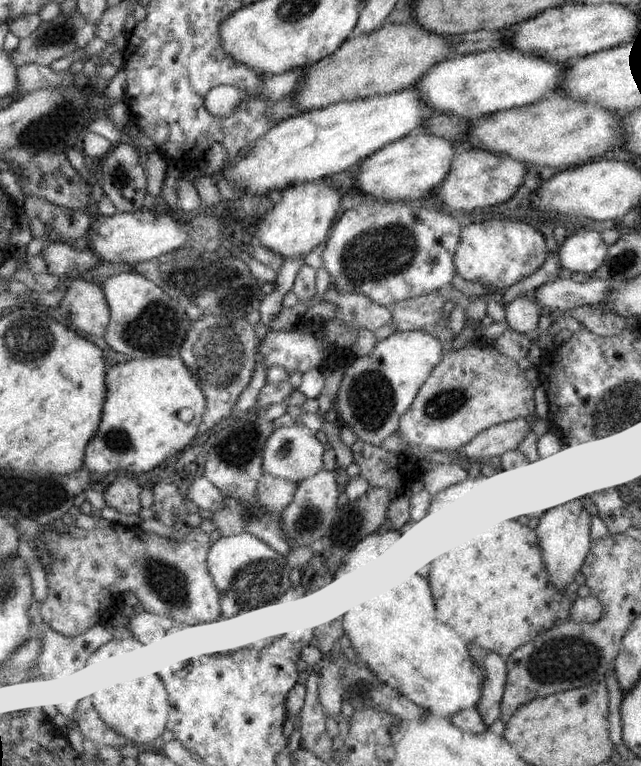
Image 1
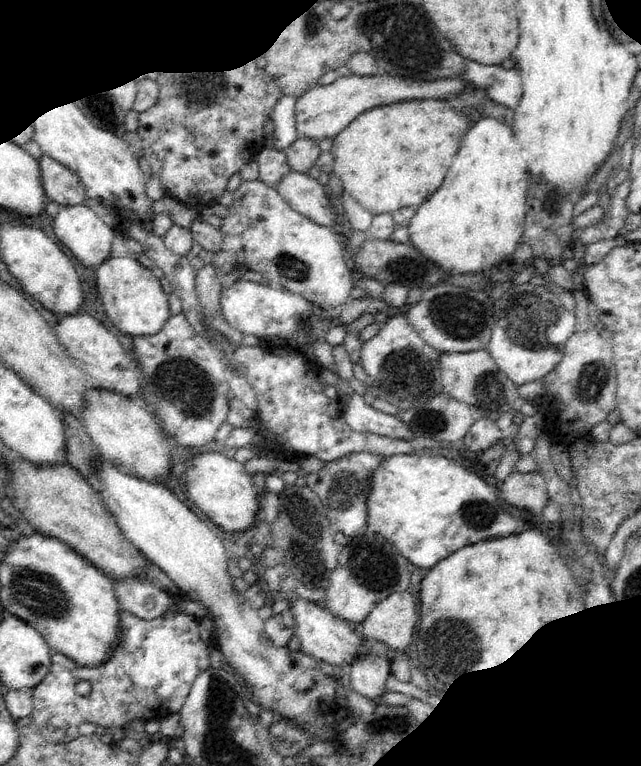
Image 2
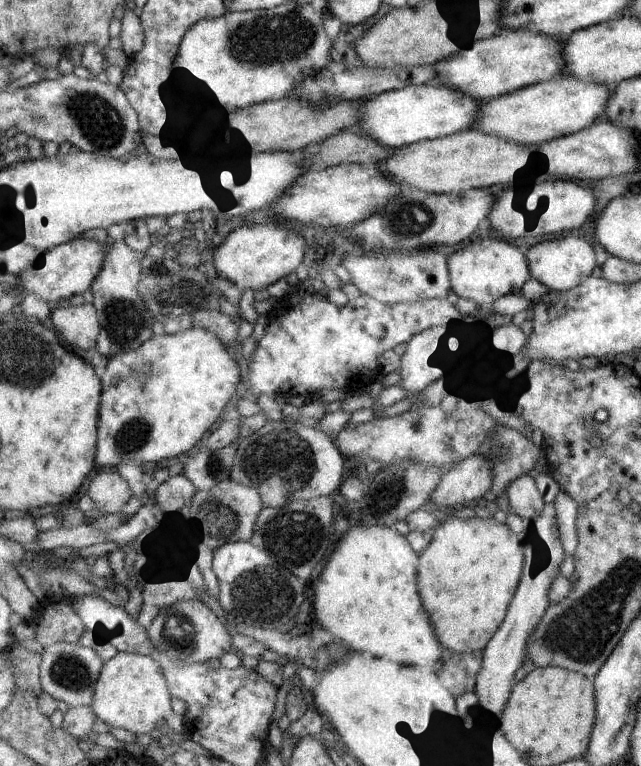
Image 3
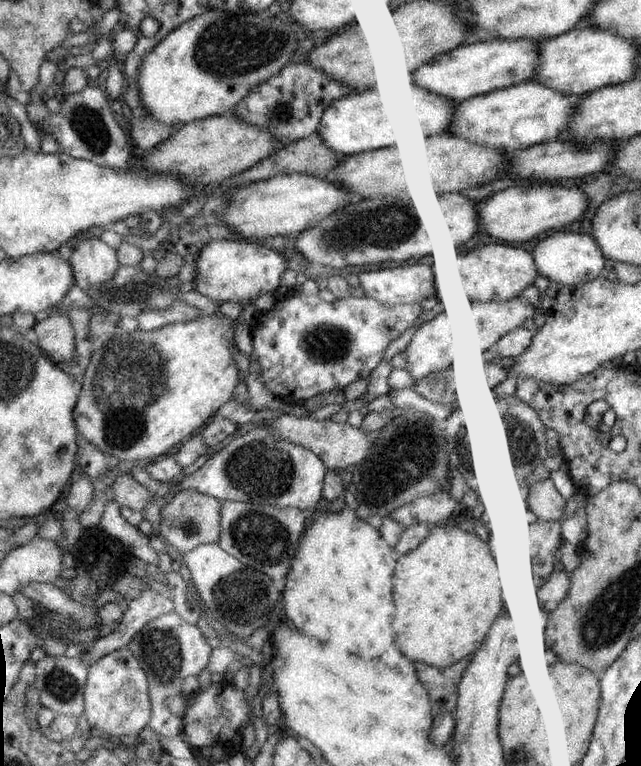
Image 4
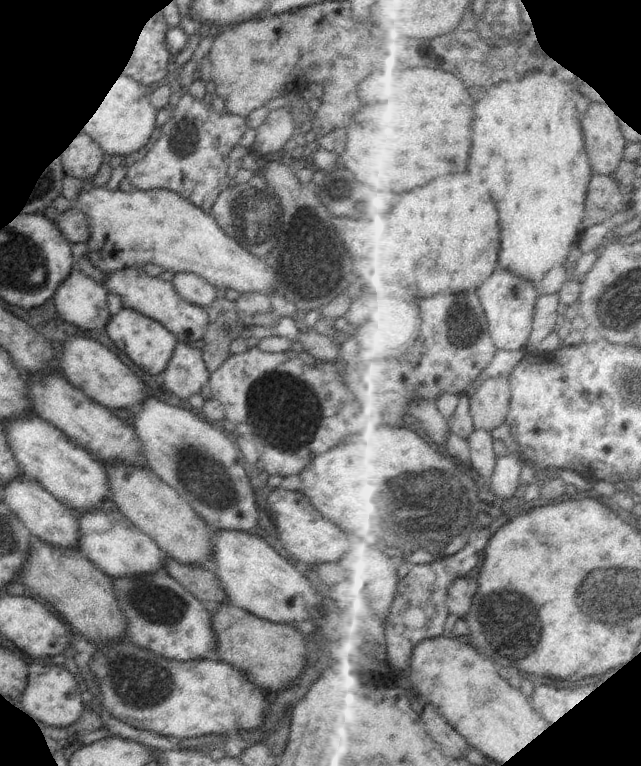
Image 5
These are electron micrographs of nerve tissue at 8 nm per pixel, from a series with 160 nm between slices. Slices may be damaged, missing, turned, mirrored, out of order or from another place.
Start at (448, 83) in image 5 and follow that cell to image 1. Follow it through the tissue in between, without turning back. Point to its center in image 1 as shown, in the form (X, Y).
(490, 584)

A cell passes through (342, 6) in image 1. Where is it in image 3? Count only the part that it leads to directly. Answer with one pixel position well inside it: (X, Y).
(247, 58)

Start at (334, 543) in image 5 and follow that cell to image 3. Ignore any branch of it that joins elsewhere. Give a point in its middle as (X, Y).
(253, 257)

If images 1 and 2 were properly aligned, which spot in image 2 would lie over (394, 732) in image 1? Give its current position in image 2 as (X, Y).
(565, 150)

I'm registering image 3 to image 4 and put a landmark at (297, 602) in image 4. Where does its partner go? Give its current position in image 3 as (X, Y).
(318, 596)

